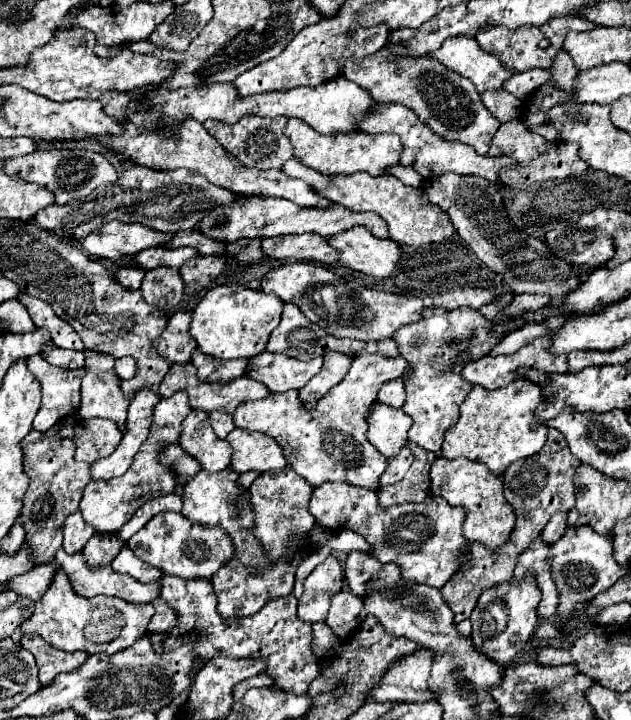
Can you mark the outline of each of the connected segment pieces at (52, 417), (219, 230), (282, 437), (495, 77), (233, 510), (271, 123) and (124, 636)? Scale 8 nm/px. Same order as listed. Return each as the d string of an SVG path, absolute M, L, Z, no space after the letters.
M41 354L29 356L27 368L41 384L41 408L33 420L35 430L47 432L67 416L77 416L79 386L85 376L85 368L57 368L45 362Z
M237 196L237 204L229 206L215 206L211 210L211 216L205 216L199 222L199 230L209 236L211 240L219 240L225 244L235 244L241 238L271 238L271 236L283 236L283 234L303 234L313 232L319 236L331 236L343 230L349 230L353 226L365 226L373 232L377 238L387 238L387 224L381 216L373 212L353 212L347 210L341 204L333 204L331 208L317 210L317 208L303 208L289 200L281 198L263 198L263 196Z
M381 354L359 356L359 358L353 358L353 364L351 364L347 376L335 388L331 388L325 398L317 400L315 408L305 408L305 404L301 404L299 392L287 390L287 392L279 392L279 394L269 394L265 400L241 404L235 410L233 420L235 420L237 428L257 430L257 432L269 434L283 448L285 458L291 464L291 468L301 478L305 478L311 484L311 488L319 488L323 482L347 482L353 486L377 490L379 488L379 476L387 468L387 458L375 446L369 444L365 414L369 410L369 404L375 402L375 396L377 396L377 390L381 388L381 384L401 376L405 366L407 366L407 362L403 358L395 360L395 358L385 358Z
M453 36L445 40L437 52L427 56L439 60L451 72L469 78L479 92L499 90L503 82L513 74L501 66L497 56L487 54L479 48L475 38L467 36Z
M225 468L215 474L201 470L195 478L191 478L183 486L181 500L183 500L183 510L181 510L183 516L187 516L187 512L189 512L189 520L193 520L195 524L201 524L207 528L215 528L215 526L223 528L233 540L235 556L229 562L225 562L223 568L219 568L215 572L215 576L211 578L211 584L217 592L217 600L219 600L217 612L223 618L251 616L251 614L259 612L265 602L291 594L297 564L301 562L301 558L305 554L311 552L309 540L307 540L307 536L297 540L287 550L287 554L277 562L277 566L267 568L269 564L265 564L267 560L263 556L263 548L257 544L257 540L253 538L253 532L251 532L253 514L249 508L249 490L237 486L237 472L233 472L231 468Z
M247 114L235 124L221 124L217 120L205 120L203 122L205 130L209 130L211 136L215 136L217 142L227 152L231 152L247 168L257 168L257 170L281 168L293 156L293 146L289 144L289 138L283 134L285 124L287 124L285 116L265 118L265 116L257 116L257 114Z
M57 570L45 596L35 602L35 610L29 620L23 620L21 632L23 636L39 634L45 642L65 652L83 650L87 654L115 654L123 648L133 646L135 640L147 632L147 624L153 614L153 604L129 604L115 596L81 598L73 592L67 576Z

